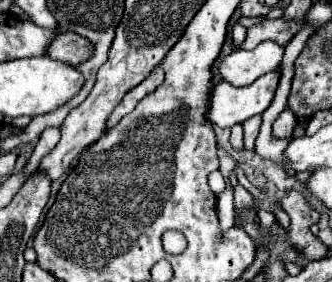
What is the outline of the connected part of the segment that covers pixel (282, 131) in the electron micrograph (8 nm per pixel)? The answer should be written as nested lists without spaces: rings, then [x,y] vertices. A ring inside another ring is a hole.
[[[285,108],[279,114],[279,118],[273,122],[273,136],[293,140],[293,126],[297,126],[297,116],[293,116],[293,112],[289,112],[289,108]]]

